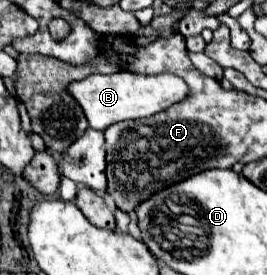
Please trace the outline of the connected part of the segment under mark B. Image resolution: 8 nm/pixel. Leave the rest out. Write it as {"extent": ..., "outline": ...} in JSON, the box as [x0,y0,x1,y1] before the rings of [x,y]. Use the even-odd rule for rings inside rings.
{"extent":[67,70,189,130],"outline":[[[121,70],[115,74],[89,74],[87,78],[75,80],[67,86],[69,96],[77,100],[89,126],[95,130],[105,130],[107,126],[121,120],[133,120],[133,118],[145,118],[145,116],[157,114],[165,110],[167,106],[185,98],[187,90],[189,90],[187,84],[175,74],[143,76],[143,74],[133,74],[127,70]]]}

